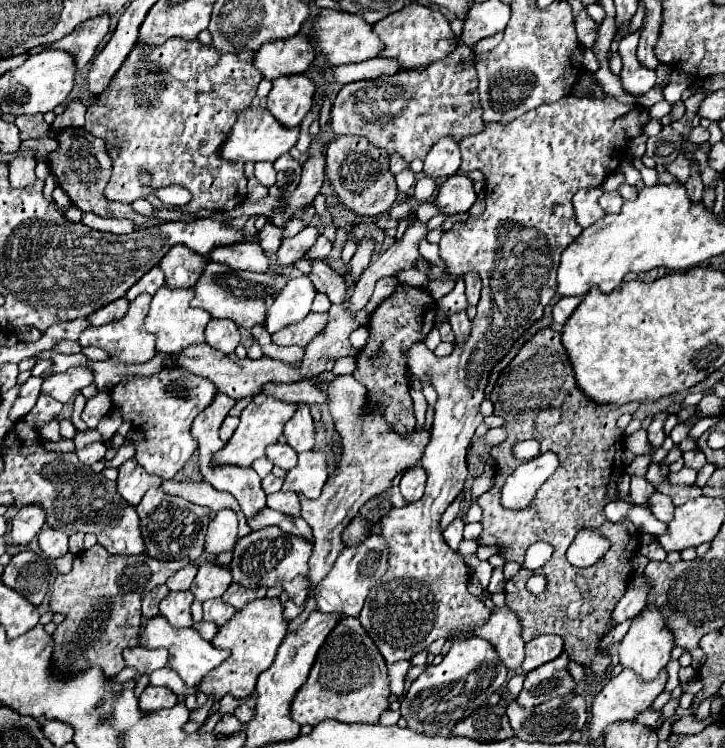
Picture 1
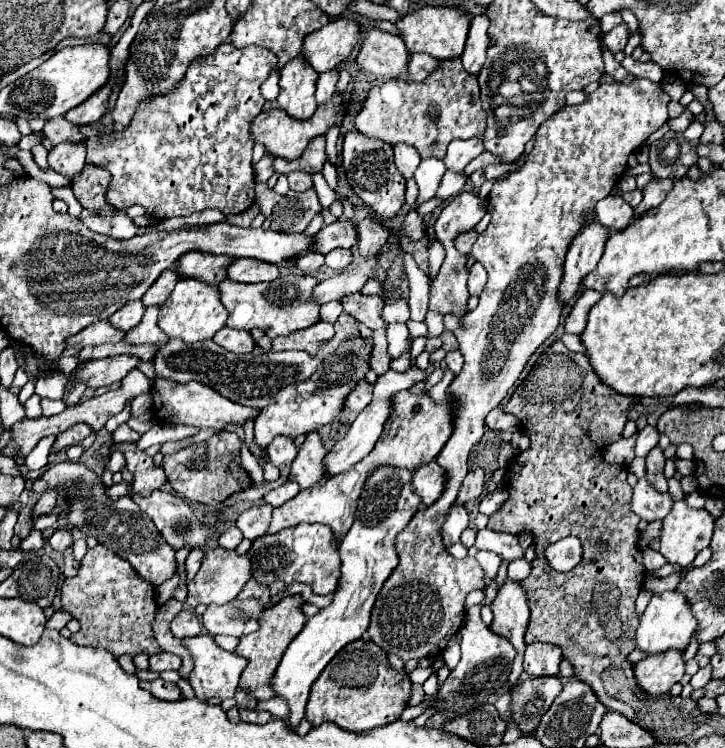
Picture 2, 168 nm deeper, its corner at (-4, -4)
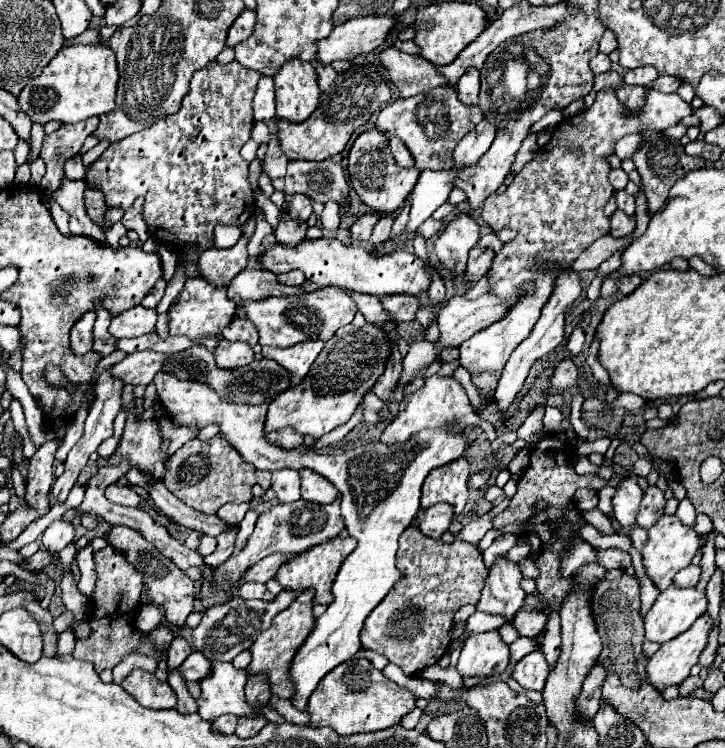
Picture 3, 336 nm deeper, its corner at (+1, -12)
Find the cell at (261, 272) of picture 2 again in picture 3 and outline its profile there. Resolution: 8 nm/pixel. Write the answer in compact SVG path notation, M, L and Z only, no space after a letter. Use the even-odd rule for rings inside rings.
M260 268L242 270L228 286L228 296L236 304L242 304L244 300L262 300L268 296L290 296L300 292L302 292L300 288L286 286L278 282L272 272Z

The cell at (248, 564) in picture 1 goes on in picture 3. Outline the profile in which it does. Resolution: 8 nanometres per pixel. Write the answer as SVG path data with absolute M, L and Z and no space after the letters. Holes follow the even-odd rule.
M336 536L324 544L316 544L300 554L296 554L292 560L284 562L274 580L280 582L286 590L296 590L296 592L304 592L304 590L314 590L314 604L330 604L332 600L332 582L334 582L334 576L342 564L342 560L354 550L354 538L350 536Z

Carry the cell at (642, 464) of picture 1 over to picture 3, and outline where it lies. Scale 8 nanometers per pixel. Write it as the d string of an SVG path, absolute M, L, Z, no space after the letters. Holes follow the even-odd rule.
M648 486L648 490L644 492L644 498L642 498L642 508L638 512L636 524L644 530L654 526L658 522L658 518L664 514L664 504L666 504L664 492L656 486Z

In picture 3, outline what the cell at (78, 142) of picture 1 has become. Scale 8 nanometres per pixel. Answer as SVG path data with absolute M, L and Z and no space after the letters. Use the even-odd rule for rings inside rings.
M87 188L84 194L84 204L86 212L93 222L105 224L104 214L108 208L101 190Z

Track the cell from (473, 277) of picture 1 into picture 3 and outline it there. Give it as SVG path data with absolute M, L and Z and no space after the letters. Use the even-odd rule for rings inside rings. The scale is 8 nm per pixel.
M472 248L468 254L468 264L466 264L466 272L464 272L464 284L466 286L474 286L484 274L486 268L490 268L490 260L492 260L492 250L490 248Z

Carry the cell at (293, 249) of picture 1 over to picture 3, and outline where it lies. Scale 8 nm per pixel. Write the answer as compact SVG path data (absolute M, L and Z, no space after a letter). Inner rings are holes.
M366 214L366 216L358 218L350 226L350 240L352 240L352 244L358 244L362 240L368 240L370 238L370 232L372 232L372 226L376 222L378 222L378 216L374 216L374 214Z

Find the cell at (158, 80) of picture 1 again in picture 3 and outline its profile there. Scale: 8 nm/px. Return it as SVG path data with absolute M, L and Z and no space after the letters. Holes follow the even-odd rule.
M236 60L230 64L210 62L198 70L190 80L190 92L182 100L176 114L156 120L148 130L126 136L124 140L108 146L102 156L86 170L86 184L98 188L106 196L108 208L128 210L136 198L144 198L142 216L148 224L148 232L158 242L174 242L179 255L186 255L186 276L196 278L198 254L212 246L212 232L216 224L244 224L252 218L256 204L254 192L248 184L248 162L240 156L240 148L250 140L252 98L262 74L244 68Z

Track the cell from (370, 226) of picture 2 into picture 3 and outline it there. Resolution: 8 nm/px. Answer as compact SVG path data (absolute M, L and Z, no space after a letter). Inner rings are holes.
M380 216L380 220L376 222L376 226L372 228L372 236L368 240L368 250L374 252L378 244L382 244L388 236L390 236L390 228L392 228L392 216Z

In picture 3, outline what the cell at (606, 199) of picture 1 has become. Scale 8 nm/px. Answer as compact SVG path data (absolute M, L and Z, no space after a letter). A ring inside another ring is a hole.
M616 210L616 212L610 216L610 234L612 234L612 236L616 236L616 238L626 236L626 234L630 234L634 228L636 228L636 222L634 222L630 216L626 216L622 210Z

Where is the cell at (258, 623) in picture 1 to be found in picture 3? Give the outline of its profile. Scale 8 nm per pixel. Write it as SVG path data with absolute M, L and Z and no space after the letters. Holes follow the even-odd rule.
M302 592L298 594L298 600L290 608L286 608L282 614L274 616L272 626L262 632L262 636L256 638L256 642L250 646L252 662L248 664L246 672L250 676L266 676L270 682L270 692L276 694L278 698L290 698L294 694L294 688L290 688L290 676L288 676L288 666L290 660L294 658L294 652L302 644L302 640L310 634L310 628L314 626L314 616L312 616L312 602L314 592Z

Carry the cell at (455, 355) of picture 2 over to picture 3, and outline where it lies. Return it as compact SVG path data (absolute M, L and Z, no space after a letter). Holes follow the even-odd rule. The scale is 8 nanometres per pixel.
M460 366L460 368L456 368L456 372L452 374L464 388L466 388L466 392L468 392L468 396L470 396L470 402L474 404L474 408L476 408L476 404L480 402L480 398L478 398L478 392L476 392L476 388L474 388L474 384L470 382L470 374Z

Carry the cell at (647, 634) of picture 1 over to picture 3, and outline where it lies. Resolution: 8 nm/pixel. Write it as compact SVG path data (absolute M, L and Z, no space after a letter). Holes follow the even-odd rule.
M666 588L644 616L644 638L656 644L670 642L686 632L706 612L706 606L706 594L696 588Z

